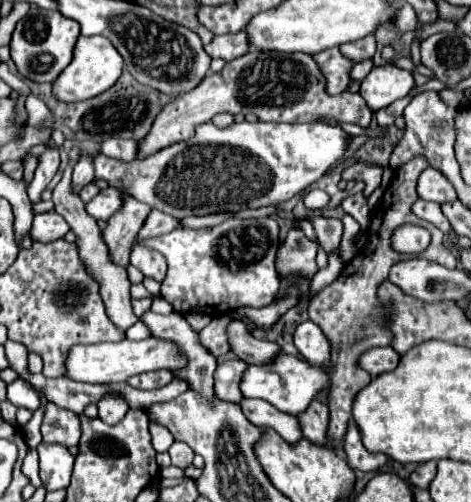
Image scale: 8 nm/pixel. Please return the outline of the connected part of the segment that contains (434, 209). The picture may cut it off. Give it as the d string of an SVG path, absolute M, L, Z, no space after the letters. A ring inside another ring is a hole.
M417 199L417 201L413 203L413 213L415 213L419 219L429 221L429 223L433 223L435 227L439 227L443 233L449 233L449 231L451 231L451 225L449 225L447 217L441 213L439 203L425 201L425 199Z

